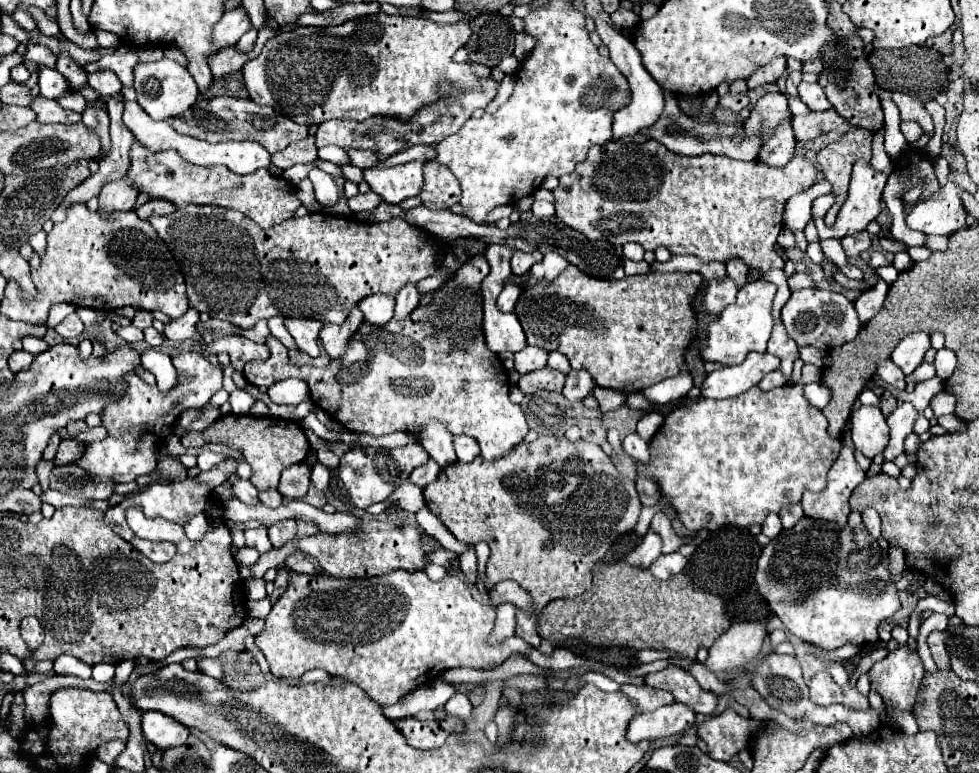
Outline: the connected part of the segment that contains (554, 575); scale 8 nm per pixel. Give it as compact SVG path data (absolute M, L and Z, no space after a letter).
M540 435L532 443L520 443L508 457L496 461L476 457L472 463L450 463L440 471L438 479L424 489L424 499L458 541L470 545L486 541L490 545L490 559L486 565L488 591L500 581L512 579L532 595L534 613L522 609L516 613L516 637L546 655L552 653L554 647L538 635L536 611L542 611L554 599L576 597L588 591L592 585L594 563L608 553L618 535L636 527L642 509L634 481L626 479L598 445L582 439L572 443L566 437L556 435Z

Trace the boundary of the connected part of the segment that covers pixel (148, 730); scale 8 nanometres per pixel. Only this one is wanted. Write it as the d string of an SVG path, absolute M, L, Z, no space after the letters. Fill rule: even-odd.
M146 711L142 715L142 731L144 731L144 737L152 741L158 749L182 745L190 735L186 725L178 723L176 719L160 711Z

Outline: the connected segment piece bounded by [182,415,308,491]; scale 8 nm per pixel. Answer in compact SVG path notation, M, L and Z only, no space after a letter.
M224 415L206 431L190 431L182 437L184 447L202 447L204 443L226 443L238 449L252 467L252 485L260 491L274 489L278 485L282 469L300 463L308 453L308 439L302 427L294 421L276 417L254 417L254 415Z

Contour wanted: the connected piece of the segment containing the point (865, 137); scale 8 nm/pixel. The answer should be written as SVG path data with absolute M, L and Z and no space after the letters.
M850 129L840 141L826 145L818 151L818 163L824 177L832 185L832 193L836 195L836 202L826 213L826 225L832 227L836 221L838 209L842 206L848 195L850 173L856 159L870 161L870 131L866 129Z

